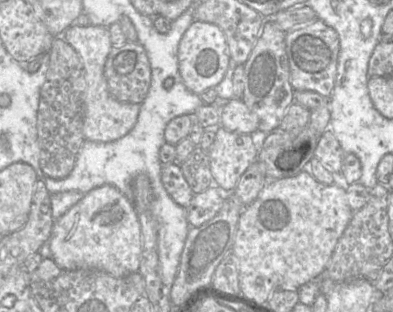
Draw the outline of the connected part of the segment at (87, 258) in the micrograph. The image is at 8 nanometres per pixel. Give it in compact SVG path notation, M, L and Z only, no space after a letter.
M114 186L96 187L54 221L49 246L53 261L64 270L99 270L114 277L138 272L142 236L134 205Z

